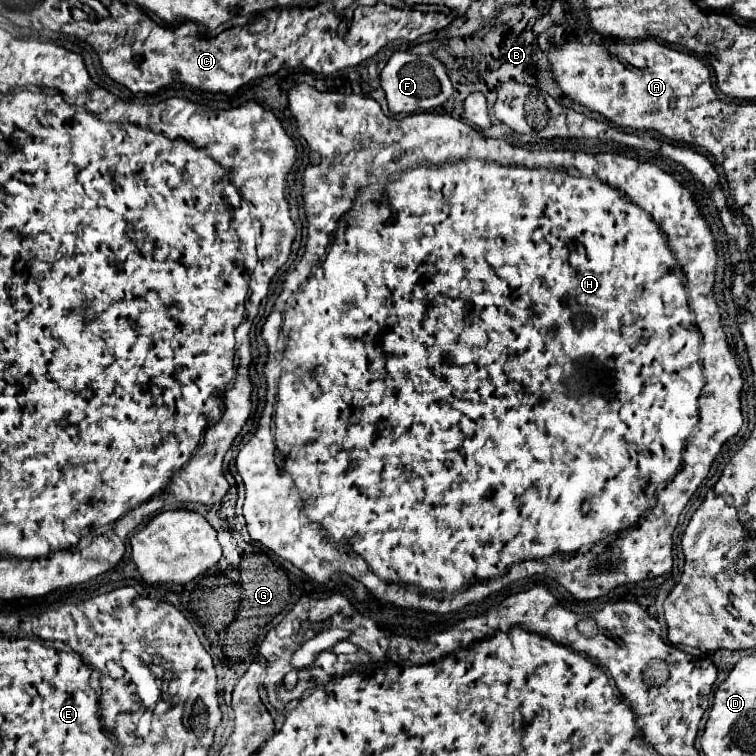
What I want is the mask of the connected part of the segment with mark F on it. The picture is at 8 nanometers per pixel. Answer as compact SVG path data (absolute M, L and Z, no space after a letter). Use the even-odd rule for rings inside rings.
M395 51L381 71L381 87L387 95L387 105L393 115L409 115L415 111L429 111L443 105L451 93L453 85L447 77L447 71L439 59L433 55L413 55L407 51Z

